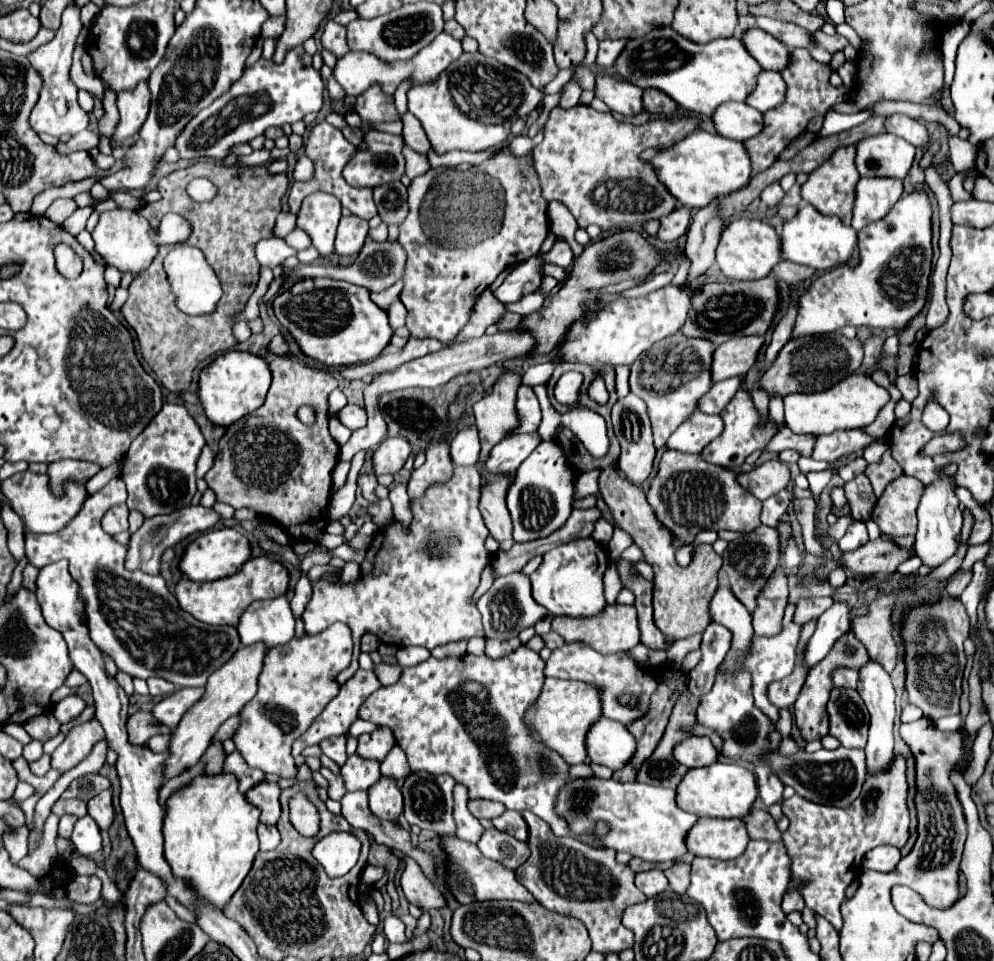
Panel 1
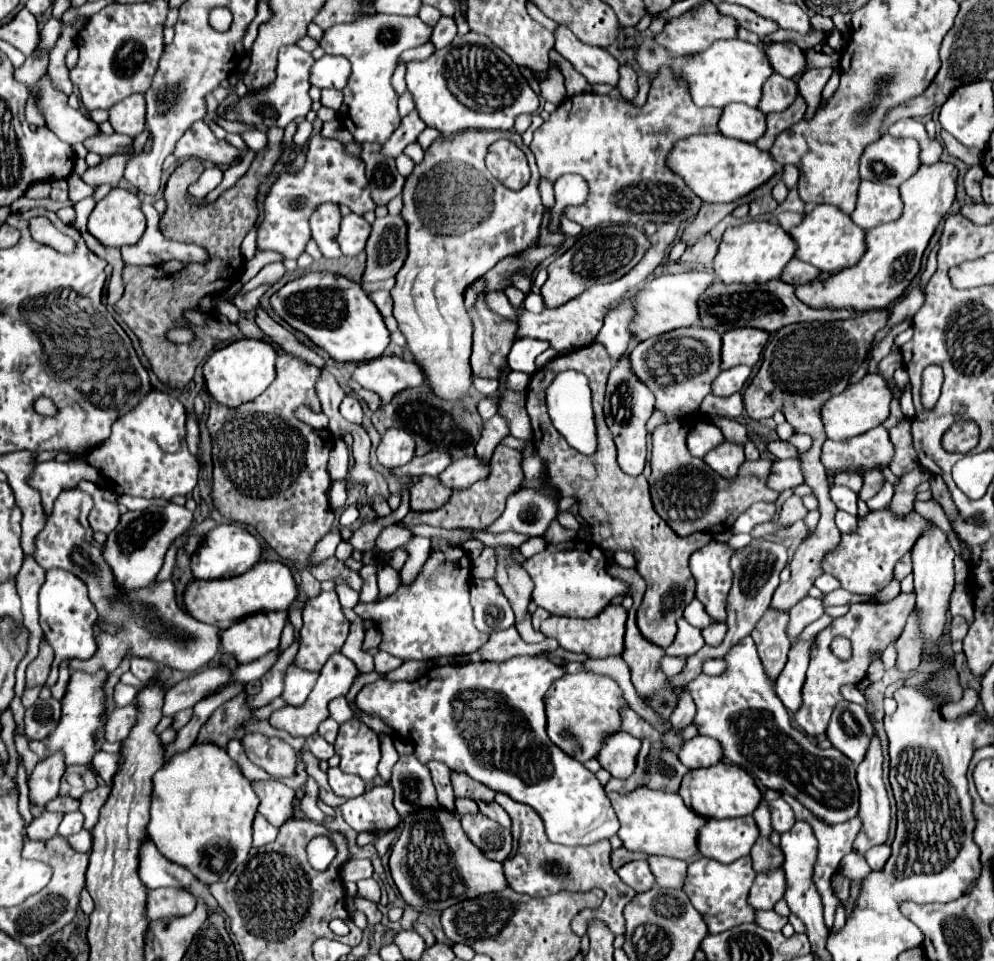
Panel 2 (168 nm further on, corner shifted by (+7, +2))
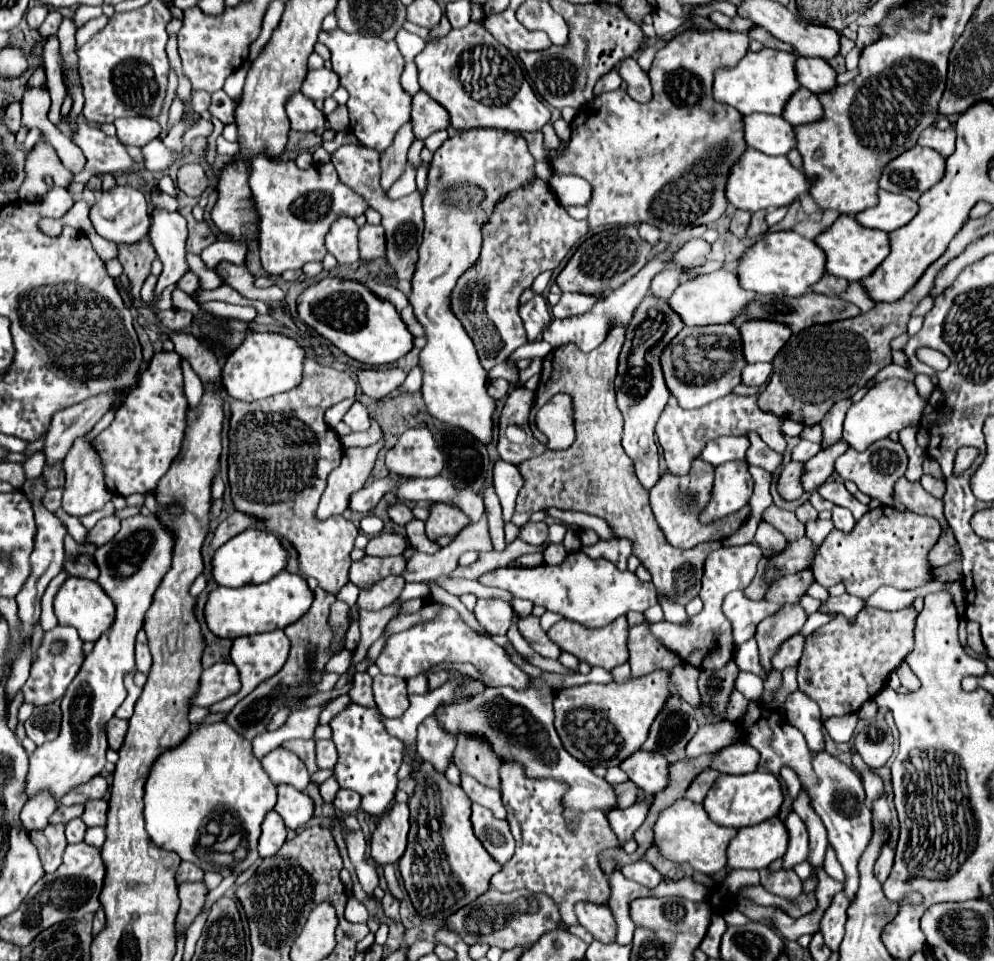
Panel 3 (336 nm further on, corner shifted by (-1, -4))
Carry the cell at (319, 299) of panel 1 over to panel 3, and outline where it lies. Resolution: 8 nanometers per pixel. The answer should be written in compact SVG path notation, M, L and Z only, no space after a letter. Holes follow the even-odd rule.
M326 277L306 287L298 297L298 319L362 365L390 365L412 349L412 335L394 305L378 299L358 281Z

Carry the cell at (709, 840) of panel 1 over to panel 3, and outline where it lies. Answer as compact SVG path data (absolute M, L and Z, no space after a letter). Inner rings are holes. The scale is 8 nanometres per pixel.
M778 817L762 821L760 825L742 827L726 849L728 867L730 869L762 869L762 867L768 867L772 861L776 861L778 857L784 855L786 845L788 845L788 833L784 829L784 823Z

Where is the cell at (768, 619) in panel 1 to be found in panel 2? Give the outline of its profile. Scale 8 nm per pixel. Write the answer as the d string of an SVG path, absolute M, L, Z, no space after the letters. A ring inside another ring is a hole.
M768 609L758 621L756 629L752 631L752 639L756 641L762 665L766 667L768 675L772 675L772 679L778 679L780 671L786 665L786 655L792 647L786 627L788 627L788 613Z

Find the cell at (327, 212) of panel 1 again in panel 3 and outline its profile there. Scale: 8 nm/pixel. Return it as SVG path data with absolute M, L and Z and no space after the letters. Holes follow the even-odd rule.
M340 217L332 223L326 235L326 249L336 257L338 265L356 263L358 257L358 225L350 217Z

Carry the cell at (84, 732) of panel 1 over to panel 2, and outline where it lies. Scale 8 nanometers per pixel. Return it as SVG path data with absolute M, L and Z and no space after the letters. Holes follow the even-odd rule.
M50 755L42 759L30 779L28 779L28 789L30 789L30 803L36 807L44 807L50 799L58 797L60 791L60 779L64 775L64 759L62 755Z

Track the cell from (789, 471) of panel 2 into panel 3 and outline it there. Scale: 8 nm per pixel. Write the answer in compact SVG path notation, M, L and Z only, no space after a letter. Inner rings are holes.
M836 443L828 449L816 453L812 459L808 459L804 463L802 477L800 477L802 489L812 491L812 489L818 489L822 483L826 483L826 479L834 473L836 457L840 457L840 453L844 453L846 449L848 449L846 443Z

